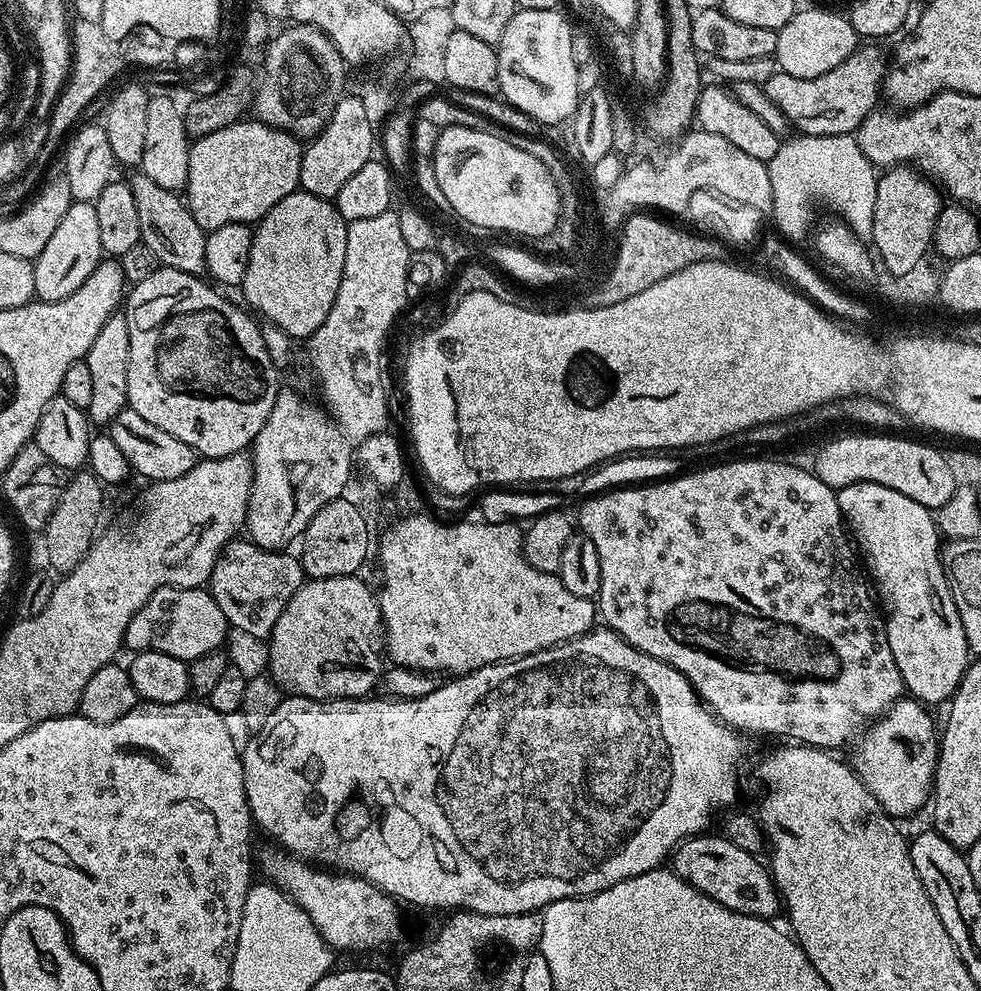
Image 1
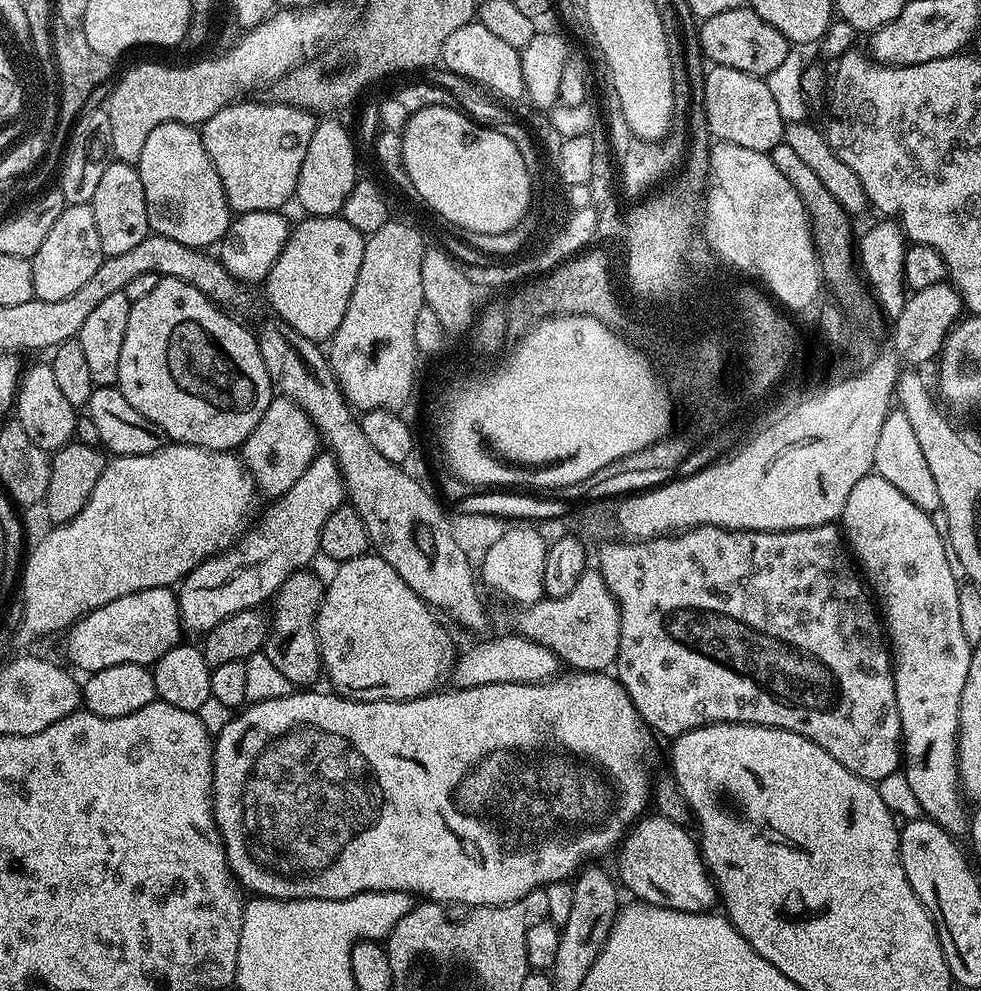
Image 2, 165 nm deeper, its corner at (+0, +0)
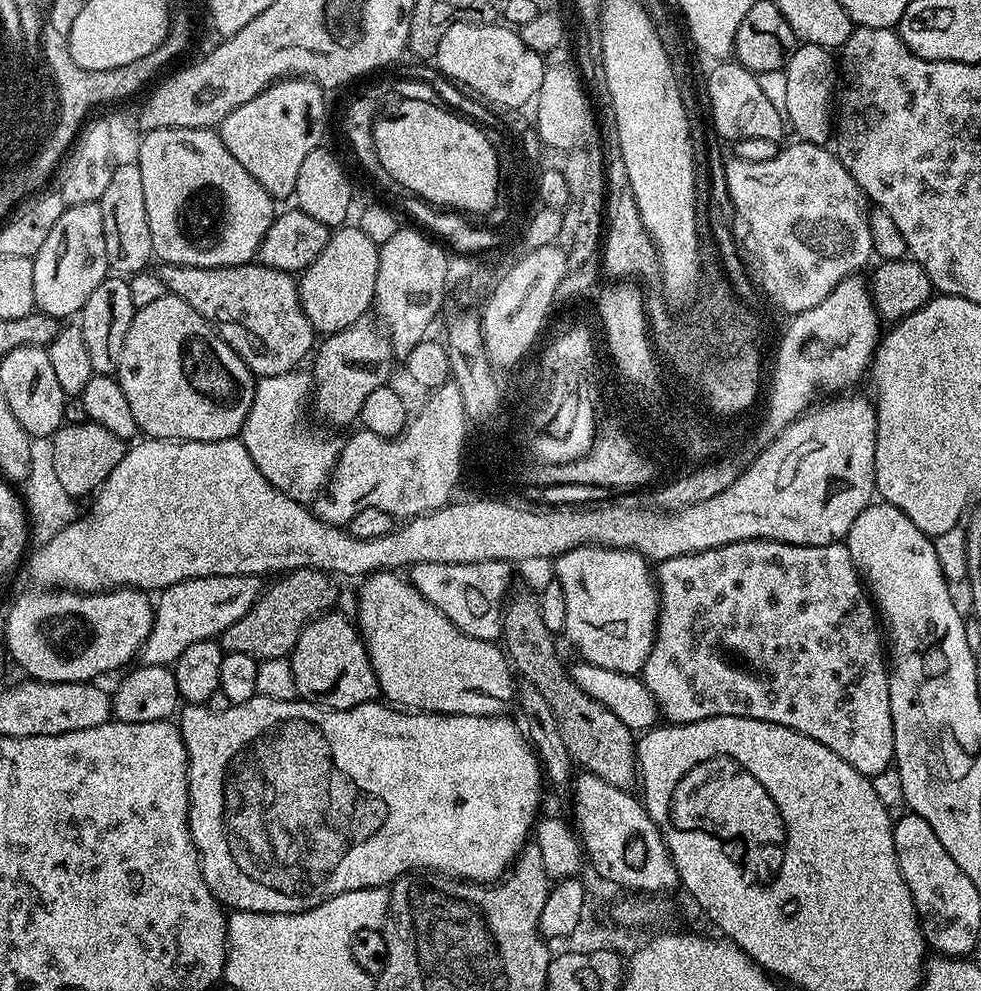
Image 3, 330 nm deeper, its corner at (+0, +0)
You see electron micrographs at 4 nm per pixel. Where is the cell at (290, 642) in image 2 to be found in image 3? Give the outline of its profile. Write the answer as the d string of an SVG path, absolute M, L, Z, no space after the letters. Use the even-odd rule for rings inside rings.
M325 611L308 622L292 647L290 663L299 699L341 712L356 704L375 701L381 691L357 625L336 611Z

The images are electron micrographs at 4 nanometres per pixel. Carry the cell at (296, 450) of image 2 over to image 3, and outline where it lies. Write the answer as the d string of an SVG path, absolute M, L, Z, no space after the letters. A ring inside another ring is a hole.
M372 318L354 322L346 330L325 335L321 340L324 341L321 344L319 341L311 361L310 404L313 409L316 407L317 414L326 423L348 424L359 417L366 397L389 383L388 375L392 372L392 360L394 361L392 341L382 331L381 325Z

